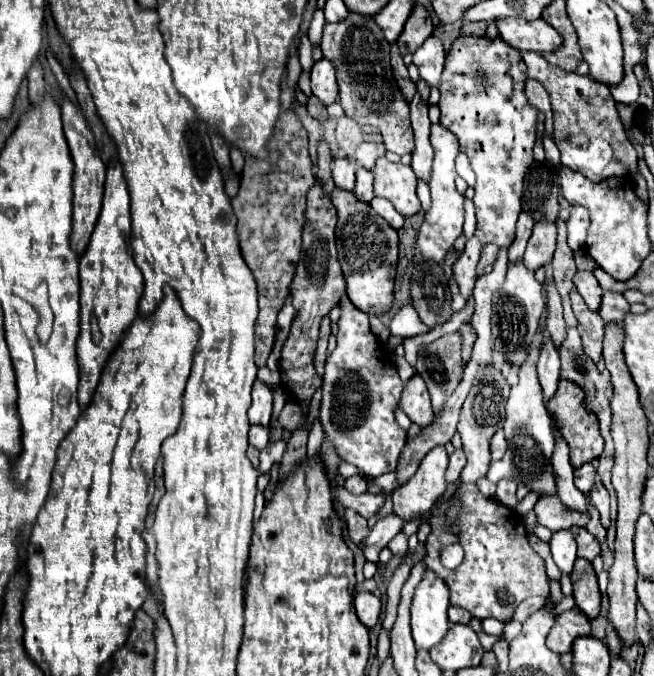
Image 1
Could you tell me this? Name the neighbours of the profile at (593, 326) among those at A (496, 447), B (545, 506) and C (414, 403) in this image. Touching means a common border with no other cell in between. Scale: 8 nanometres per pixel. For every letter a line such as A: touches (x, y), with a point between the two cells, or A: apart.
A: apart
B: apart
C: apart

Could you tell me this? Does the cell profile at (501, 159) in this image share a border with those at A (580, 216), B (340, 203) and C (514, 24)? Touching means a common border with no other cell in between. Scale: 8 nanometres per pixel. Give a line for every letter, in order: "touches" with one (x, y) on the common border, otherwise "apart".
A: apart
B: apart
C: touches (509, 44)

